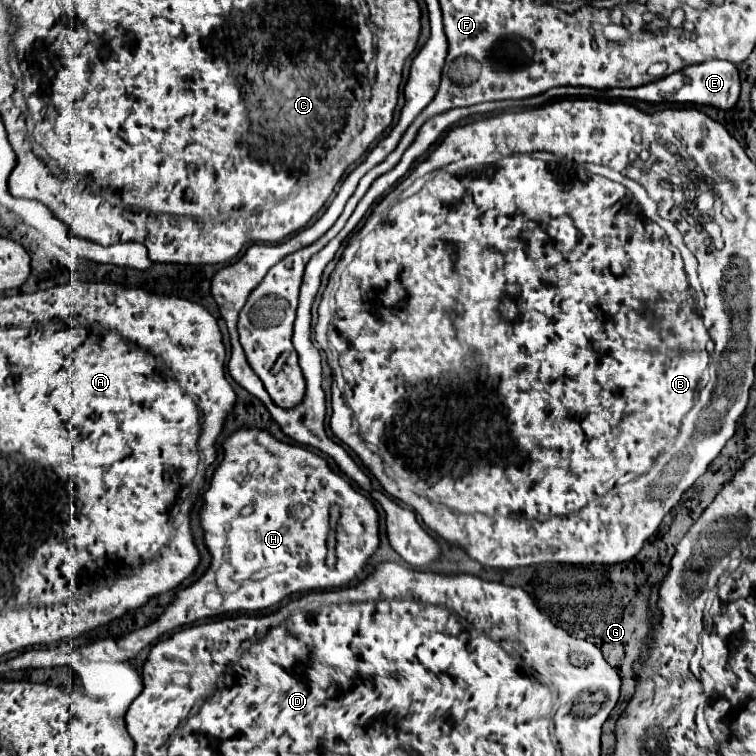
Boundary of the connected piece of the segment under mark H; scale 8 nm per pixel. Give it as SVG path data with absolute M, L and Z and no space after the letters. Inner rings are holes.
M240 429L224 441L224 459L218 465L218 469L214 471L212 485L204 497L206 497L206 503L200 511L200 517L202 517L204 541L212 553L210 569L194 585L178 591L176 601L148 627L138 629L118 641L112 641L112 639L98 641L96 653L94 653L96 659L106 657L110 661L126 661L126 659L132 659L134 655L138 655L144 647L156 643L166 633L170 633L178 627L190 625L198 619L214 617L214 615L228 613L228 611L262 611L262 609L280 605L290 595L342 587L358 577L358 573L362 571L368 557L380 545L378 513L376 513L370 499L366 499L362 493L352 489L346 478L334 473L326 465L326 461L322 457L318 457L316 453L312 453L310 449L280 443L270 433L260 431L260 429ZM250 503L254 505L254 511L250 515L242 515L242 509L248 507ZM332 505L340 507L340 515L334 525L330 525L330 507ZM332 529L334 529L334 537L336 537L336 551L334 551L336 561L332 565L328 565L326 553L328 553L328 535ZM224 561L236 569L236 575L232 577L232 581L236 583L236 591L232 591L232 593L222 591L216 583L216 571ZM264 569L266 569L266 573L262 573L262 577L258 579L258 573ZM210 591L222 593L224 601L222 601L220 609L210 609L204 605L204 595ZM108 643L116 645L116 649L114 647L104 649L104 645L108 645Z

